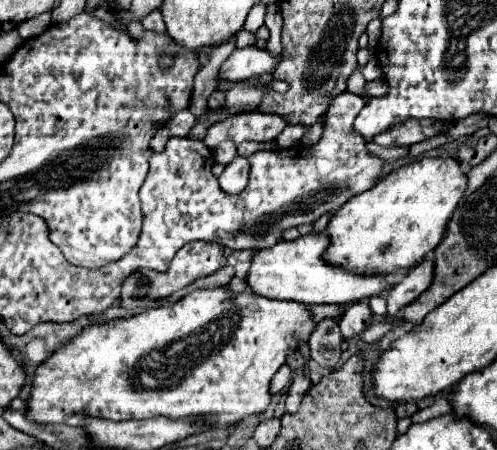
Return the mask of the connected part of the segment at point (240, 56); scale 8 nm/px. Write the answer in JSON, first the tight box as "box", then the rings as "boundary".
{"box":[219,48,275,82],"boundary":[[[235,48],[231,56],[219,68],[219,80],[225,82],[241,82],[249,78],[261,78],[275,68],[275,58],[269,54],[267,48]]]}

